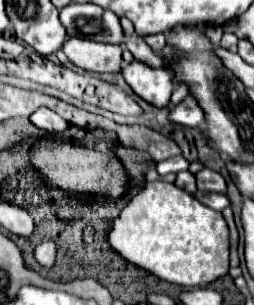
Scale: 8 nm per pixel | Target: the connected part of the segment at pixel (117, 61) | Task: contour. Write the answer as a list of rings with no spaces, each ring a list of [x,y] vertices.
[[[71,37],[63,45],[63,53],[73,65],[89,73],[119,73],[121,71],[121,47],[109,43],[95,43],[79,37]]]

